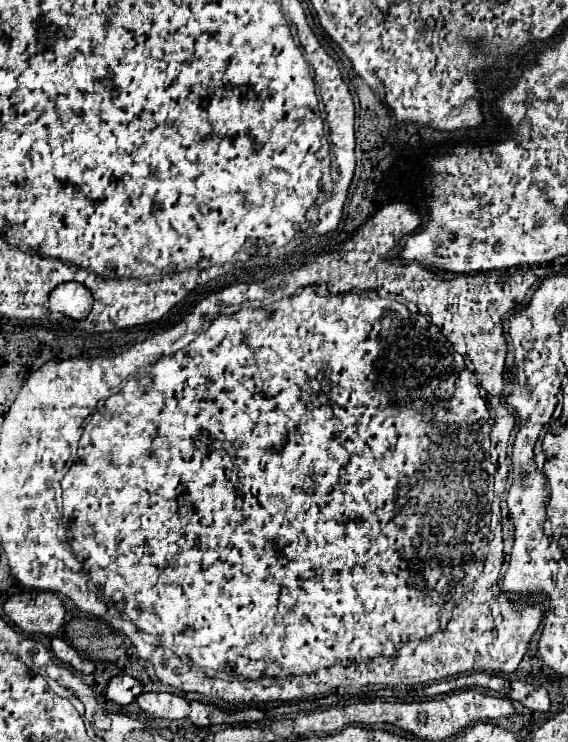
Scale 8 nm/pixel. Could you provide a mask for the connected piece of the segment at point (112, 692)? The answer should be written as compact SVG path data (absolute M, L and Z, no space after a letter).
M117 676L107 686L107 696L117 704L131 704L143 692L143 684L131 676Z

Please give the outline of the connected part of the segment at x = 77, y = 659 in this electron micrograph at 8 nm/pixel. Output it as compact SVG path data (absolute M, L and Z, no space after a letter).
M53 638L53 640L51 640L51 648L53 648L53 654L55 654L59 660L67 662L71 668L75 668L75 670L79 670L79 672L83 672L83 674L91 674L91 672L95 670L93 662L87 660L87 658L83 658L83 656L79 656L79 652L77 652L71 644L67 644L65 640Z

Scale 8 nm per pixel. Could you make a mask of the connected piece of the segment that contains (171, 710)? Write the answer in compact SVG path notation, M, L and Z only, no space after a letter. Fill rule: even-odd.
M143 692L137 698L137 702L145 712L157 718L169 718L169 720L187 718L187 712L189 712L189 702L169 692Z

